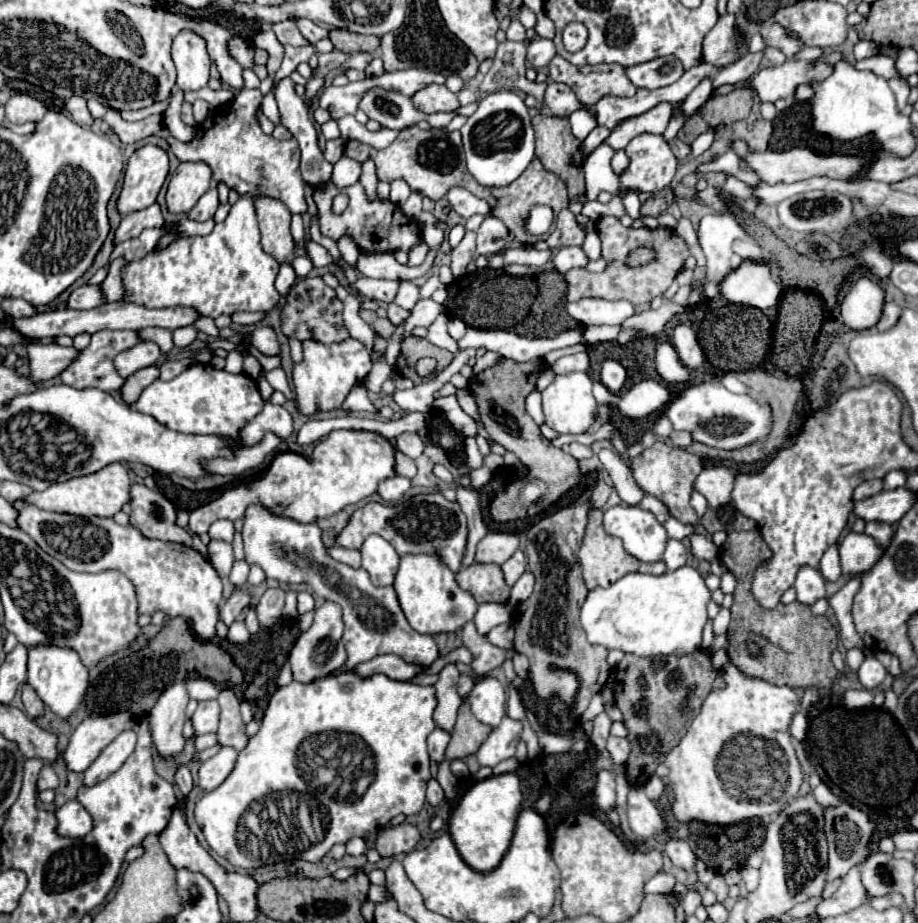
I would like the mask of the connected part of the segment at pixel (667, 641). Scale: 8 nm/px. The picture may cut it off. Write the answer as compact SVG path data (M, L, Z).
M693 567L673 573L643 575L629 573L611 587L591 589L581 607L581 627L591 645L619 649L637 657L689 655L701 649L701 631L707 623L707 601L711 591Z

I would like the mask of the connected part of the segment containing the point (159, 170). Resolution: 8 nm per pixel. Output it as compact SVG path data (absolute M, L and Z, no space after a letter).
M151 143L139 147L131 155L125 169L125 181L117 201L119 213L125 217L129 213L153 205L167 175L169 175L167 151Z

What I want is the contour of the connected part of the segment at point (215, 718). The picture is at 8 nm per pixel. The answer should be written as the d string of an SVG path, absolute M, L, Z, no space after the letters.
M199 701L197 711L191 717L195 735L203 733L215 733L219 725L219 705L217 701Z

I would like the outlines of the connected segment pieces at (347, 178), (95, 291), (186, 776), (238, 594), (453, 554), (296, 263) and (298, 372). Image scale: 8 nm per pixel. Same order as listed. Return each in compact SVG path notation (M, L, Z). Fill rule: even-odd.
M343 155L333 165L333 177L331 177L331 181L333 181L333 185L337 185L337 189L355 185L359 177L361 177L361 163L355 161L355 159L349 159L349 157Z
M83 285L71 293L67 307L69 309L95 309L103 303L107 301L101 293L101 285Z
M179 765L177 767L177 771L175 771L175 783L179 785L179 791L183 795L189 795L189 791L193 789L193 777L191 777L187 765Z
M235 589L231 599L227 599L225 605L221 605L221 621L229 627L241 615L245 605L249 605L249 593L245 593L243 589Z
M431 493L431 495L415 495L411 497L409 501L403 501L399 505L379 505L379 503L367 503L365 507L359 507L351 521L347 523L347 527L339 533L337 537L337 545L345 547L345 549L361 549L363 541L371 535L371 533L377 533L381 535L383 539L387 539L399 555L405 555L405 553L439 553L443 563L451 569L451 571L459 571L461 569L461 557L463 557L463 551L465 551L465 543L467 543L467 521L465 521L465 515L459 507L459 503L451 503L447 501L441 493Z
M295 257L295 259L291 261L291 267L293 267L293 271L297 273L297 277L303 279L303 277L307 277L309 271L313 269L313 263L311 263L307 257Z
M347 339L343 343L323 345L319 341L303 341L303 361L293 367L293 383L297 393L297 409L305 415L315 411L335 411L341 409L349 391L363 383L371 371L369 353L357 339Z

